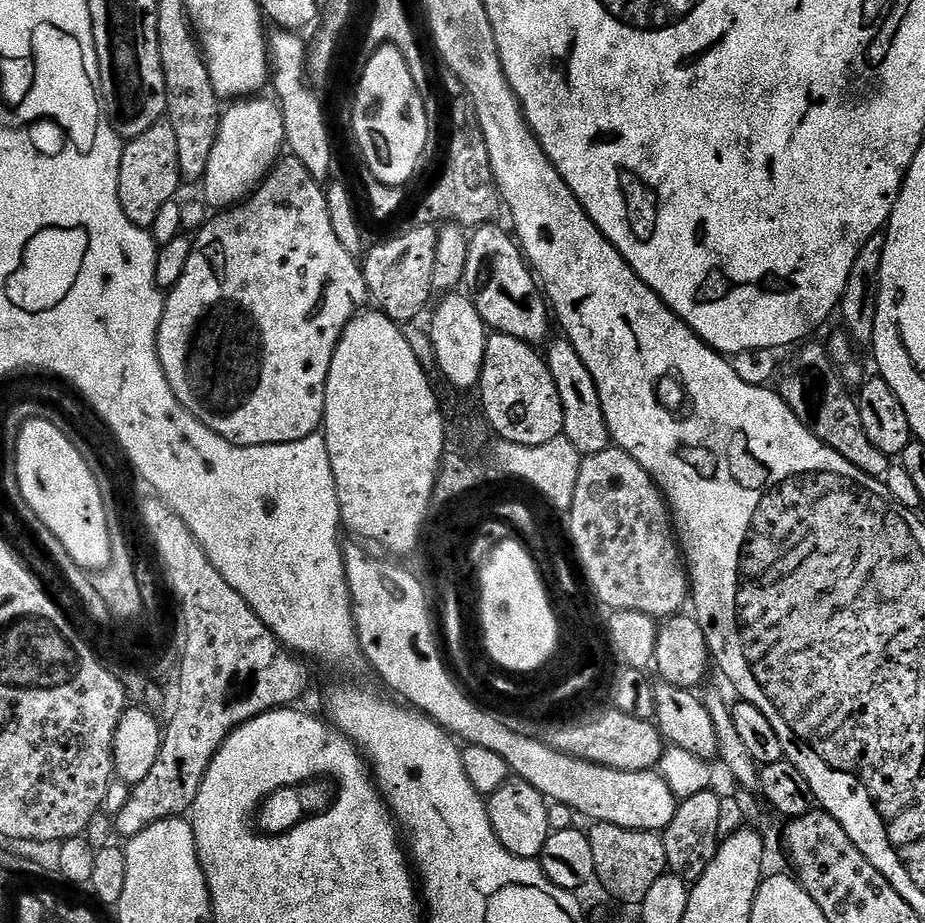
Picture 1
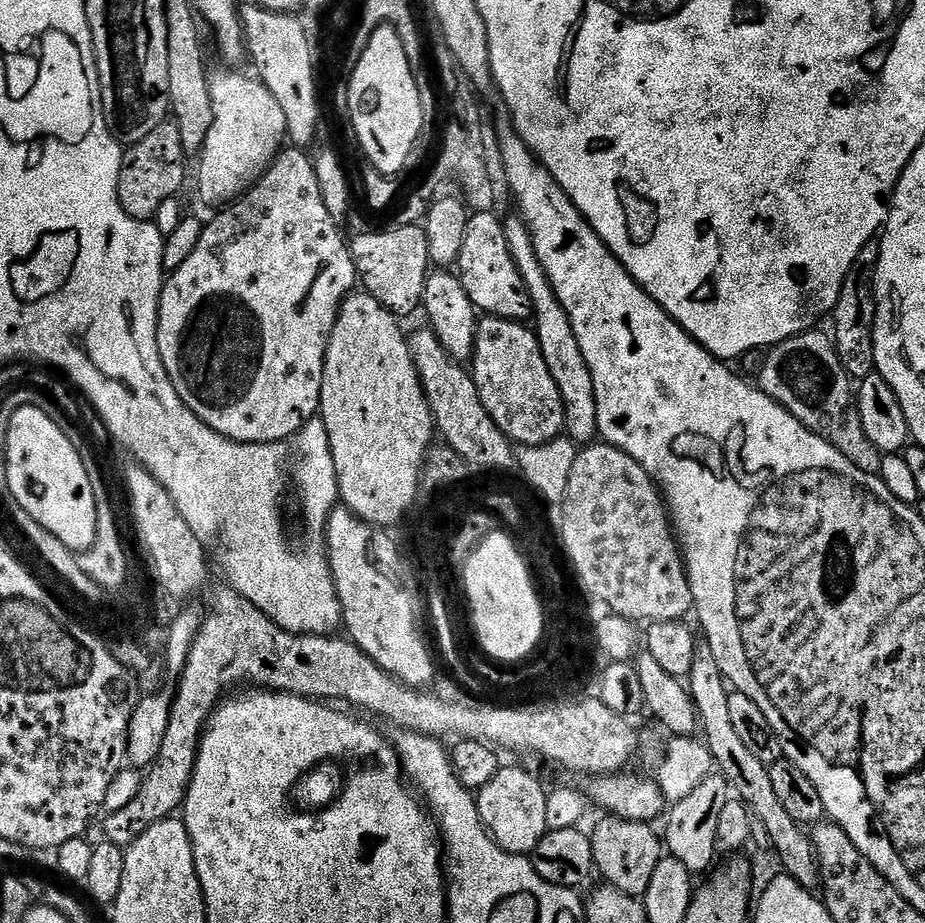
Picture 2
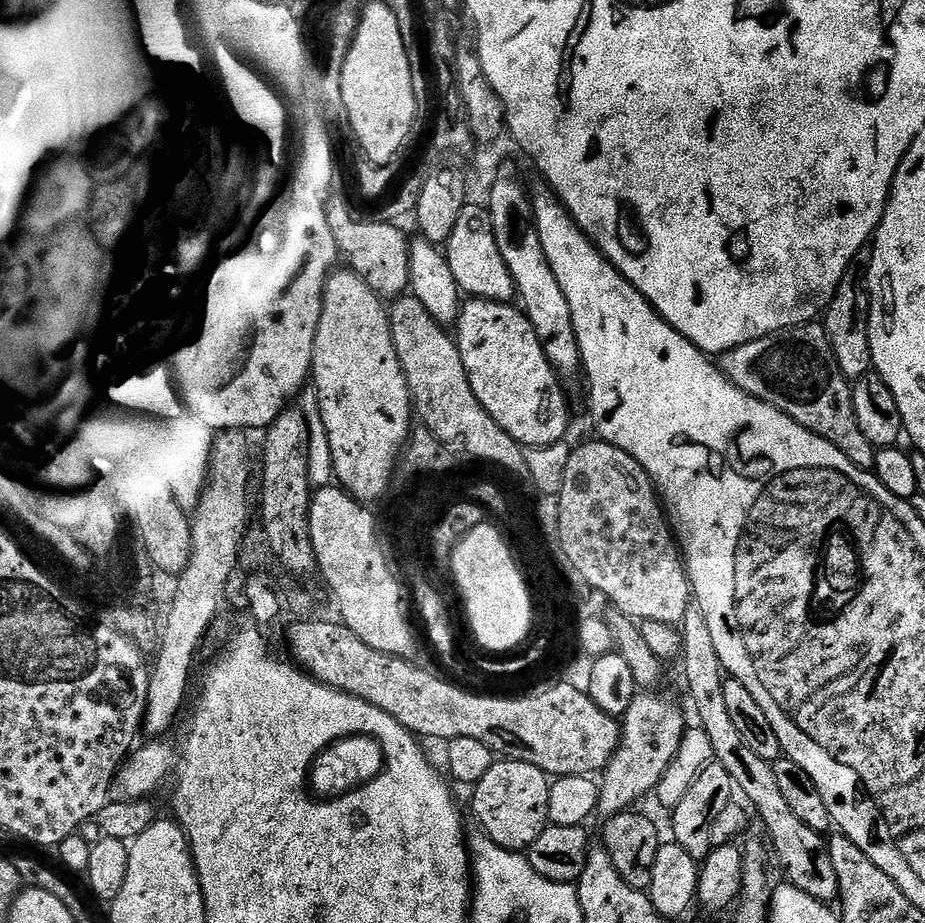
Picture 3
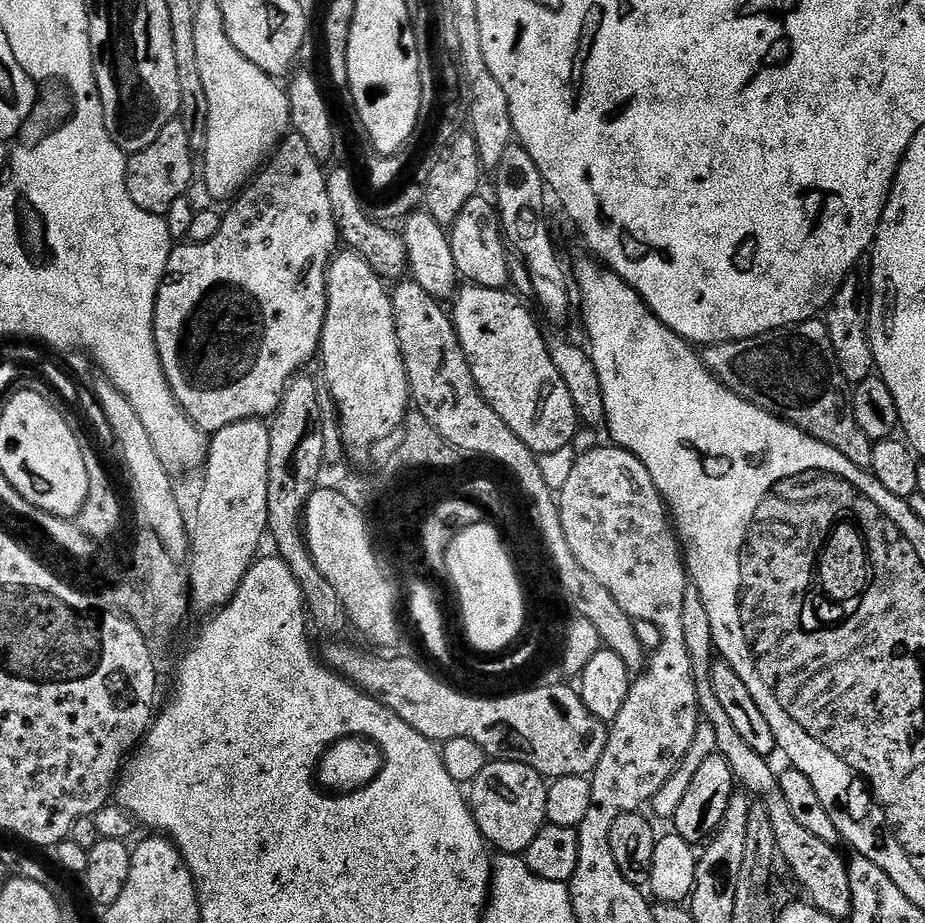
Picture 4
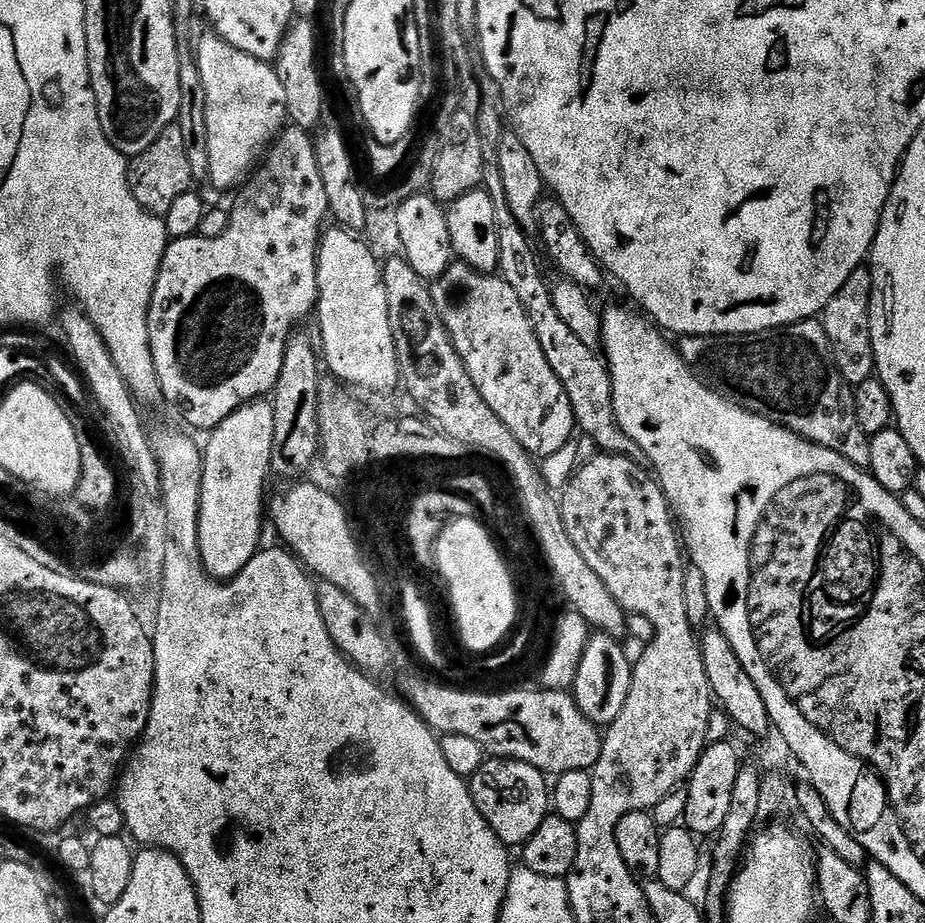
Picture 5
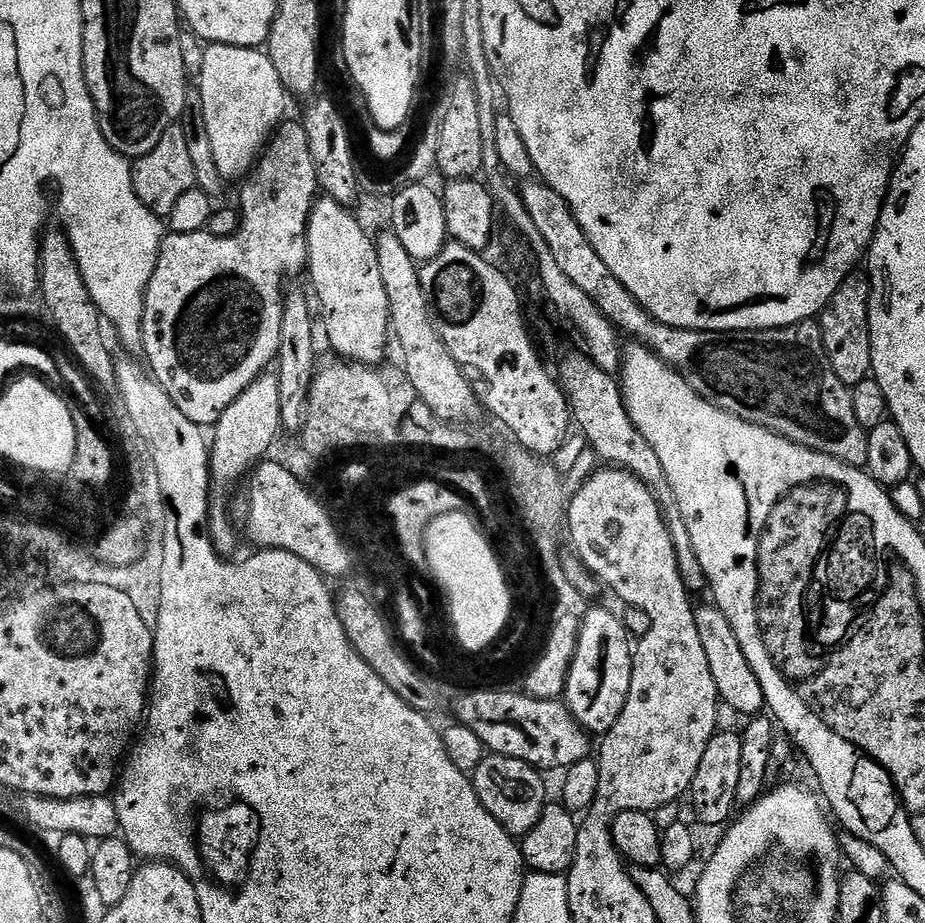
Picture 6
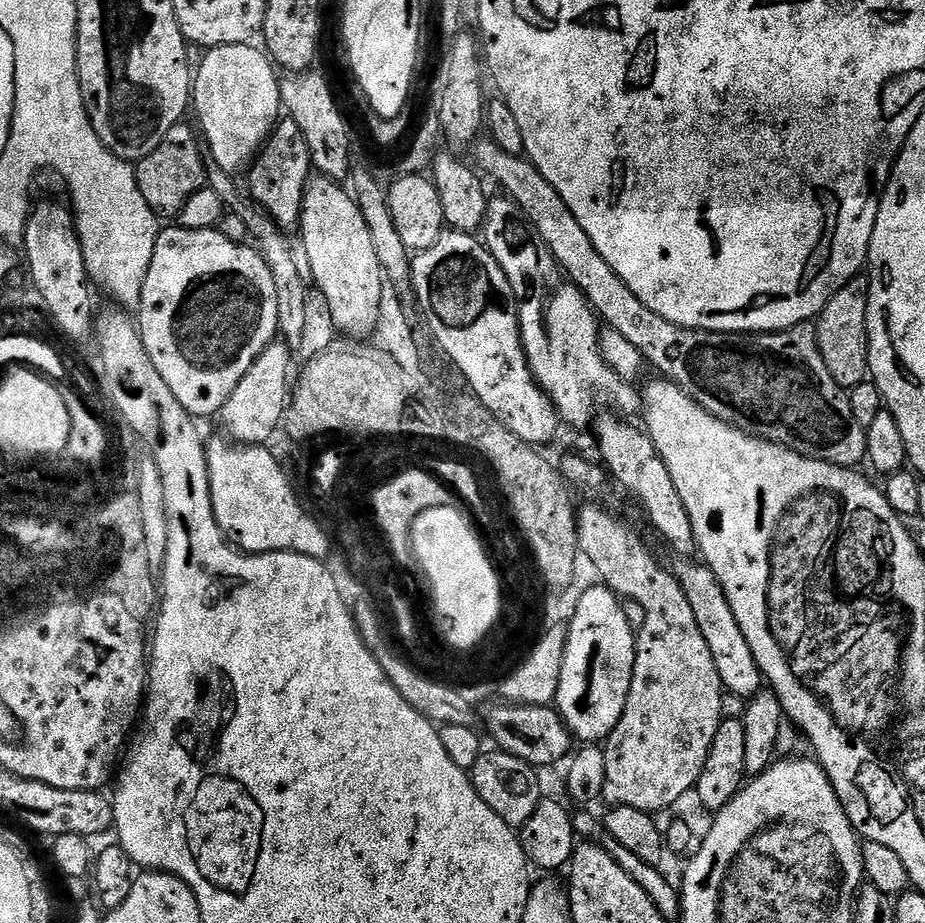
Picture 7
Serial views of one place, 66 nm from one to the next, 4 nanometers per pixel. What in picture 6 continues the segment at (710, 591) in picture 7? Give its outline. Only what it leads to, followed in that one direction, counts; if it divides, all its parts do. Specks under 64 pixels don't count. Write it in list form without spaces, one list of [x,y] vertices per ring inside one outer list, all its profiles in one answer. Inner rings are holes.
[[[715,603],[699,605],[696,608],[698,635],[706,653],[706,663],[710,666],[710,674],[714,678],[714,686],[718,690],[721,701],[730,703],[741,717],[751,718],[765,711],[762,685],[759,684],[754,670],[750,670],[750,662],[746,662],[746,654],[742,654],[742,646],[738,646],[738,638],[726,622],[726,614],[722,614]]]

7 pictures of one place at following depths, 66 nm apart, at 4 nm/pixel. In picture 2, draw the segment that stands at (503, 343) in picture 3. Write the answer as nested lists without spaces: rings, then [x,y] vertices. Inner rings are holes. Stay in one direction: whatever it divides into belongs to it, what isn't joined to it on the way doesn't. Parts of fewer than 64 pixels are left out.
[[[485,315],[476,326],[476,341],[472,347],[470,371],[472,380],[478,386],[482,406],[486,406],[490,418],[494,418],[496,425],[503,430],[509,440],[520,446],[538,447],[540,444],[551,442],[564,432],[562,394],[558,394],[558,386],[554,378],[550,378],[550,369],[546,366],[546,358],[542,358],[538,338],[527,323],[507,320],[501,316]]]

